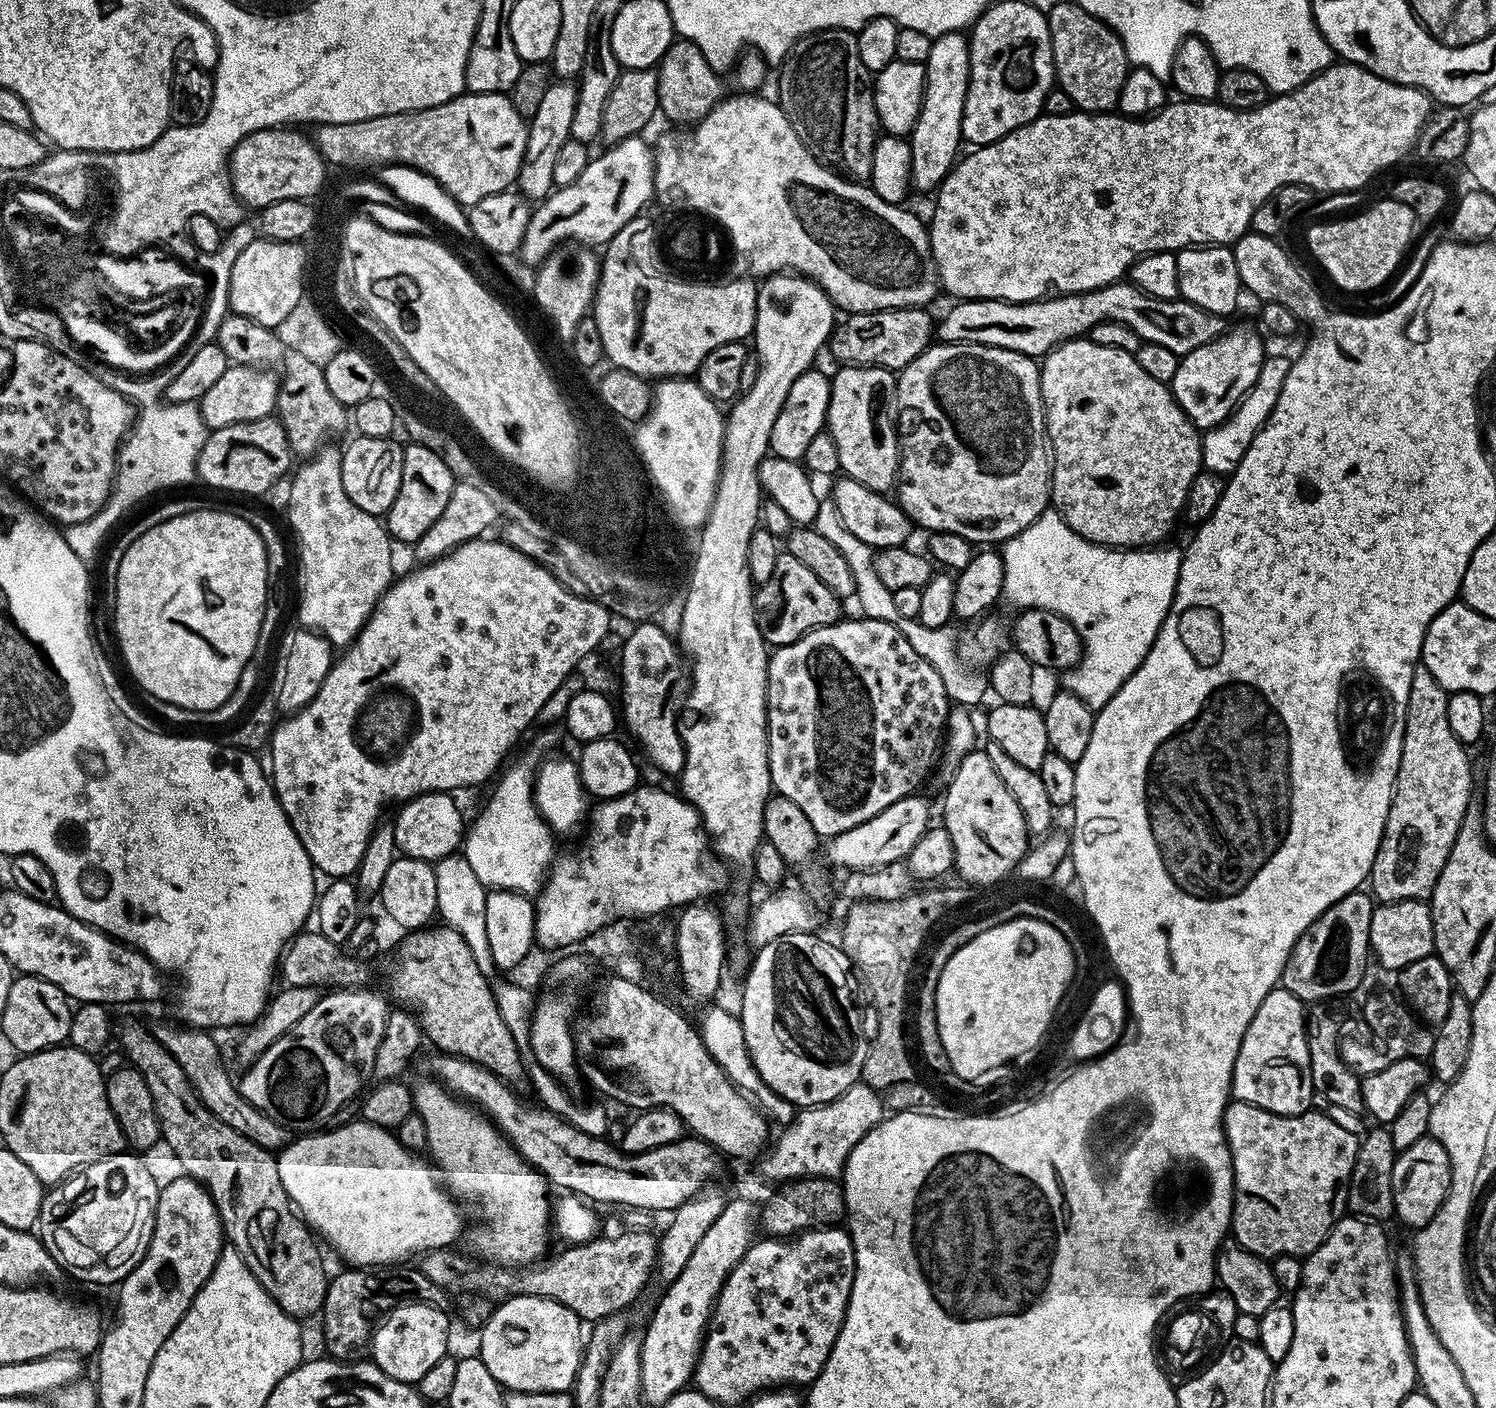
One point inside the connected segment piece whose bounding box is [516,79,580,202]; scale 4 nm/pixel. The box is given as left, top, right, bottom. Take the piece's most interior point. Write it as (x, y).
(549, 128)

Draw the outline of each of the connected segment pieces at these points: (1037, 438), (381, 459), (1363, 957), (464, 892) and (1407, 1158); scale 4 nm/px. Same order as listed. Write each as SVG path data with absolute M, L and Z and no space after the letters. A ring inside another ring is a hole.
M933 343L922 354L918 354L914 362L899 369L896 376L896 410L900 437L900 471L894 485L894 496L900 509L912 519L913 525L920 527L921 524L928 528L929 533L962 534L962 538L969 540L973 546L996 546L1026 530L1026 526L1030 526L1030 522L1034 522L1049 507L1052 470L1050 448L1046 443L1046 409L1040 393L1040 364L1033 357L1023 356L1014 350L981 344Z
M359 434L353 435L348 445L343 445L340 453L342 462L342 486L350 494L350 502L372 516L383 517L402 486L402 458L405 445L399 444L396 438L383 436L370 438Z
M1357 890L1346 894L1334 906L1327 908L1312 925L1298 938L1296 945L1290 950L1290 958L1286 958L1284 972L1280 976L1280 984L1290 990L1298 999L1305 1002L1328 1002L1331 996L1344 996L1352 992L1364 980L1364 971L1370 964L1370 918L1374 900L1367 891Z
M455 852L437 861L434 866L435 877L437 879L437 913L449 927L458 930L470 946L474 960L478 963L478 970L489 979L491 993L494 994L495 1002L501 1011L507 1009L507 1004L522 1004L523 1019L531 1019L532 1009L535 1007L535 995L518 985L510 982L507 975L498 974L498 969L494 966L493 954L486 935L486 896L488 893L484 884L475 877L474 870L470 867L461 853Z
M1431 1134L1423 1136L1414 1146L1406 1146L1406 1150L1396 1153L1394 1162L1394 1216L1411 1230L1425 1228L1438 1214L1446 1194L1450 1190L1450 1158L1446 1158L1446 1150L1442 1150L1442 1142L1438 1142Z

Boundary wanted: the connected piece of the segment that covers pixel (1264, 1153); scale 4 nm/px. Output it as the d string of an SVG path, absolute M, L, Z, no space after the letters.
M1233 1099L1224 1109L1224 1140L1230 1150L1232 1159L1232 1227L1231 1235L1235 1243L1241 1244L1247 1252L1265 1258L1277 1256L1298 1256L1307 1258L1318 1245L1328 1236L1328 1232L1342 1219L1348 1206L1348 1191L1350 1190L1350 1174L1354 1174L1354 1158L1358 1158L1358 1146L1361 1137L1355 1136L1344 1124L1339 1124L1332 1116L1324 1112L1309 1110L1297 1116L1283 1116L1274 1114L1270 1110L1262 1110L1253 1104L1247 1104L1238 1099Z

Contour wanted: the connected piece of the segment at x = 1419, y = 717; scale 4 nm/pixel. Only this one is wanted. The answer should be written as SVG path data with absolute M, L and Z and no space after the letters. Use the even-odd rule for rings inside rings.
M1417 664L1410 682L1408 713L1402 717L1404 741L1396 788L1370 877L1371 895L1386 904L1395 900L1427 901L1431 897L1458 838L1468 803L1474 798L1469 749L1450 730L1449 695L1425 664Z

